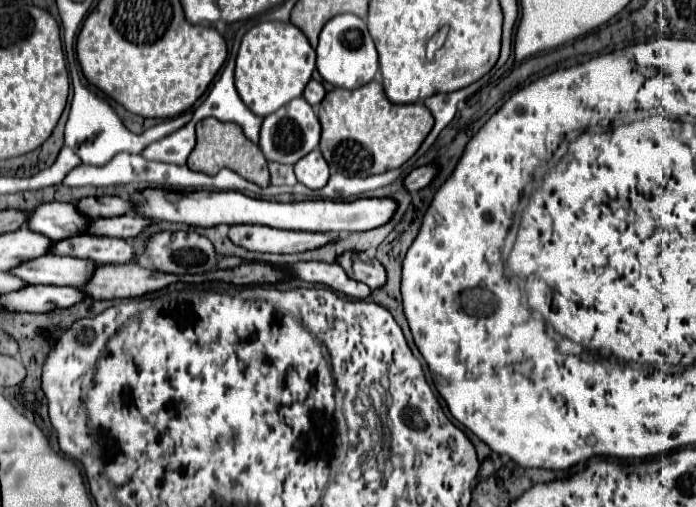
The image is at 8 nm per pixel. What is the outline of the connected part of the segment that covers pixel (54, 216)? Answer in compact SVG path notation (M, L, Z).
M45 203L29 213L29 229L47 235L51 241L83 235L91 219L79 213L73 203Z

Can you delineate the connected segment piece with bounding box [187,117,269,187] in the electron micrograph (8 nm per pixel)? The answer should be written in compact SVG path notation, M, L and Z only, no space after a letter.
M207 117L203 121L199 121L197 125L197 145L189 155L187 167L193 171L201 171L207 175L215 175L219 169L229 167L235 173L239 173L241 177L245 177L247 181L259 185L259 187L267 187L269 185L269 171L267 171L267 159L263 157L261 149L251 143L245 135L243 129L235 123L221 123L213 117Z

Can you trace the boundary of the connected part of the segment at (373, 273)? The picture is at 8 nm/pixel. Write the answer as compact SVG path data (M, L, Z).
M347 251L343 253L337 263L357 281L363 281L365 285L369 285L371 289L379 289L385 285L387 281L387 271L383 269L383 265L377 259L367 257L365 253L353 253Z

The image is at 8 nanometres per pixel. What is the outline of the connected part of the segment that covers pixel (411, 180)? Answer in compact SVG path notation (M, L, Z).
M429 163L429 165L423 165L423 167L419 167L419 169L413 169L413 171L407 175L407 179L405 179L405 187L407 187L411 193L413 193L413 191L419 191L419 189L427 187L427 185L435 179L437 171L439 171L439 167L437 167L435 163Z

